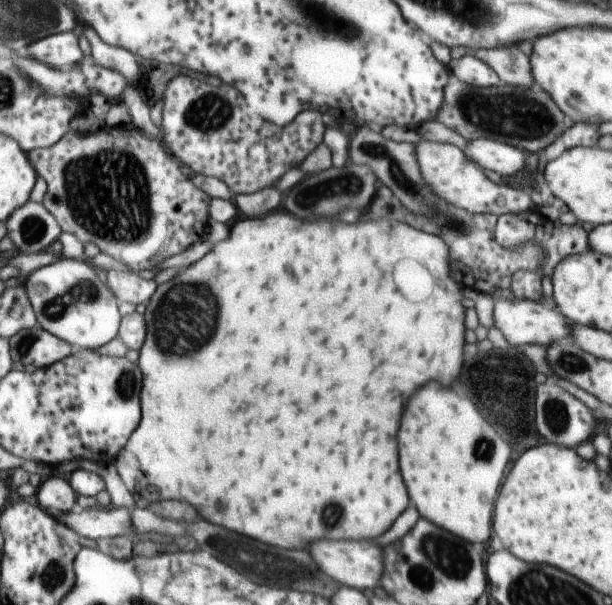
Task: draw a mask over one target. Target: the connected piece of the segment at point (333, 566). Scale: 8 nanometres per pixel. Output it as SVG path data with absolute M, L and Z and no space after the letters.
M325 540L325 542L315 542L309 548L311 558L317 562L317 566L331 576L333 580L337 578L337 583L345 584L346 587L375 588L379 586L379 578L383 572L383 552L377 544L365 542L365 540Z

